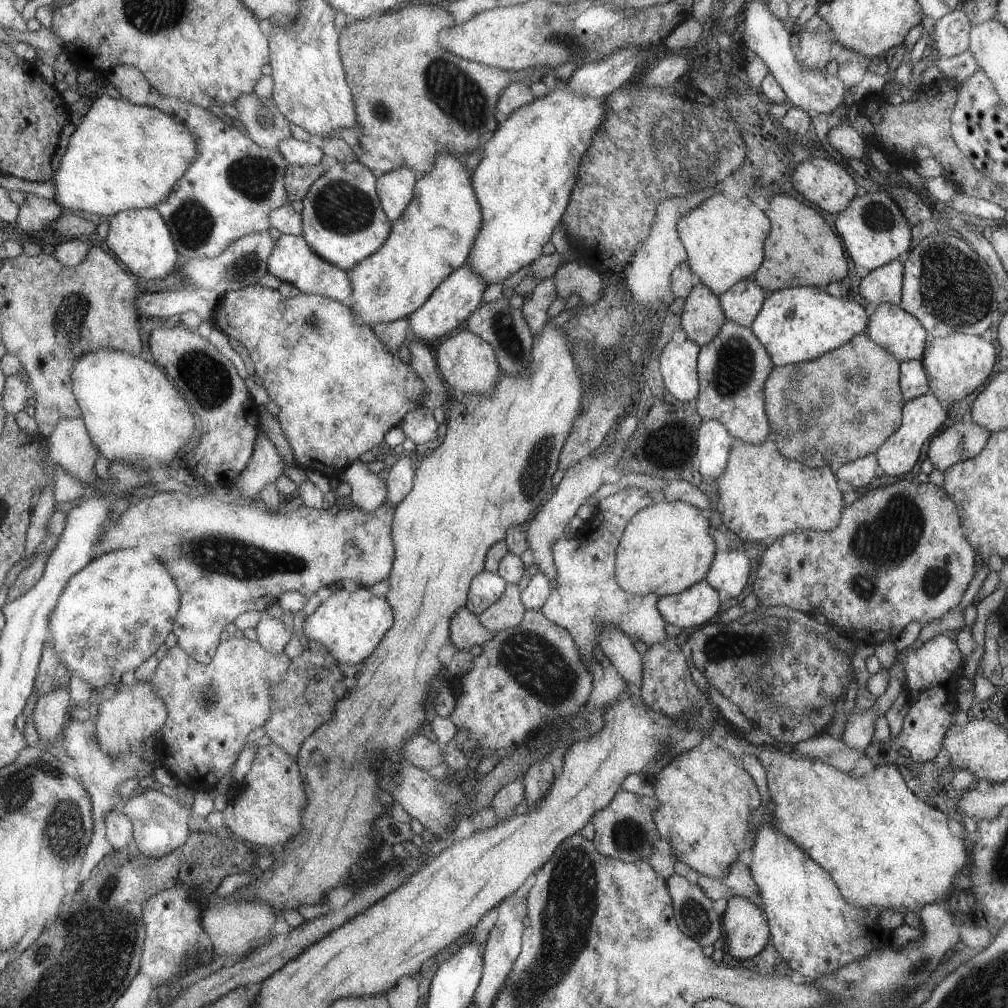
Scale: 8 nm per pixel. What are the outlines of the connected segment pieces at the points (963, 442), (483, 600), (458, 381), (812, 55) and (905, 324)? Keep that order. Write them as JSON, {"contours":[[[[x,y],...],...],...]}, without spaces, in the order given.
{"contours":[[[[958,421],[937,436],[931,437],[926,458],[930,460],[933,468],[943,472],[955,463],[977,456],[986,446],[989,436],[989,429],[981,425]]],[[[485,570],[478,572],[469,586],[466,609],[475,616],[485,611],[502,595],[506,583],[497,573],[489,573]]],[[[465,328],[457,330],[451,336],[443,337],[436,344],[436,365],[442,379],[450,390],[461,390],[463,393],[481,393],[489,395],[501,369],[498,367],[498,359],[494,349],[482,337],[467,331]]],[[[825,25],[817,28],[814,33],[801,30],[797,60],[807,69],[823,70],[831,59],[829,46],[832,40],[833,36]]],[[[889,303],[872,307],[866,335],[899,362],[920,361],[928,336],[926,329],[911,313]]]]}

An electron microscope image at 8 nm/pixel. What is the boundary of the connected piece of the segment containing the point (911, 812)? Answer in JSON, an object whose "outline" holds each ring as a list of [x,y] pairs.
{"outline":[[[771,746],[758,747],[756,758],[766,772],[766,786],[771,798],[772,810],[767,813],[770,821],[830,873],[838,891],[851,904],[917,914],[921,907],[937,902],[937,898],[949,890],[953,876],[968,857],[963,840],[959,846],[959,838],[949,832],[949,818],[945,814],[925,806],[909,792],[895,765],[879,765],[871,776],[851,778],[848,772],[841,772],[816,759],[799,759]]]}

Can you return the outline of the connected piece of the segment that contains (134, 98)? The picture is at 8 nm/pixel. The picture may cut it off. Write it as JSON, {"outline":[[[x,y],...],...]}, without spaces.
{"outline":[[[119,65],[104,77],[115,86],[123,99],[134,105],[145,105],[150,84],[134,66]]]}

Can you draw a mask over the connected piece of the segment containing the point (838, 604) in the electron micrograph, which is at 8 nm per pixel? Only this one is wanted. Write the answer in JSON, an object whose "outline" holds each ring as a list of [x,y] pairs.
{"outline":[[[915,479],[912,481],[899,480],[889,486],[873,489],[867,488],[865,494],[859,494],[856,500],[846,506],[838,526],[830,531],[806,530],[780,536],[763,551],[762,556],[758,560],[758,568],[755,572],[751,590],[755,594],[759,605],[764,605],[765,607],[789,606],[789,608],[800,610],[806,615],[818,617],[835,629],[845,630],[845,634],[849,636],[850,640],[857,641],[859,644],[876,646],[883,642],[891,643],[898,636],[898,633],[905,628],[905,625],[912,620],[919,622],[922,628],[927,623],[939,619],[943,614],[949,612],[951,608],[957,606],[963,592],[967,588],[968,582],[971,580],[971,576],[973,576],[975,553],[973,545],[965,538],[957,506],[947,496],[943,487],[938,487],[931,483],[919,483]]]}

